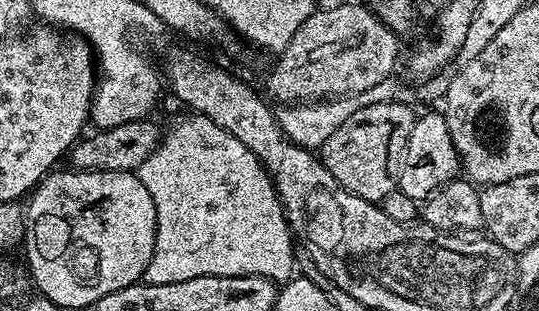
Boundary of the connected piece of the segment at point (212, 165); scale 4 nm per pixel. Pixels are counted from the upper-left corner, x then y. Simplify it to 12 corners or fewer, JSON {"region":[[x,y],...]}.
{"region":[[209,117],[137,171],[143,280],[295,272],[265,167]]}

